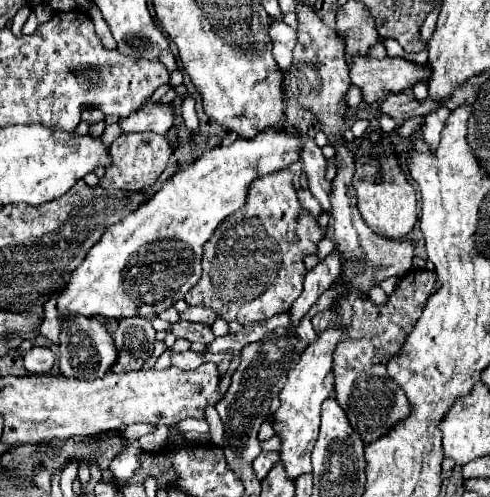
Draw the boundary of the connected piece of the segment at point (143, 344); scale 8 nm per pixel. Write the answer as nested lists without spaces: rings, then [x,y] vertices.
[[[143,317],[121,319],[117,331],[113,333],[115,345],[119,349],[119,359],[111,371],[125,373],[141,369],[141,365],[153,355],[155,337],[157,333],[149,319]]]

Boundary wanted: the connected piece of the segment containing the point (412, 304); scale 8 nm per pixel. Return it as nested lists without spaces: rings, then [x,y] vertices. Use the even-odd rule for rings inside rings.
[[[411,269],[407,275],[399,279],[387,303],[375,305],[369,299],[361,299],[357,293],[351,293],[345,299],[341,299],[337,315],[335,311],[327,309],[311,319],[317,333],[329,327],[347,333],[341,337],[333,353],[335,391],[337,401],[345,409],[351,427],[365,439],[365,443],[383,437],[385,431],[393,427],[393,423],[409,415],[409,401],[405,399],[401,387],[395,385],[395,381],[387,375],[385,365],[401,351],[401,345],[405,345],[405,337],[419,321],[423,305],[427,297],[433,293],[433,289],[437,289],[433,271]]]

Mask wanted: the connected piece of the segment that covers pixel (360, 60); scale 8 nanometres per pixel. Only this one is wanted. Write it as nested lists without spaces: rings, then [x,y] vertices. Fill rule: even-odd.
[[[355,57],[351,63],[351,83],[363,91],[367,103],[383,101],[391,93],[403,93],[417,83],[429,81],[429,65],[419,65],[403,57]]]

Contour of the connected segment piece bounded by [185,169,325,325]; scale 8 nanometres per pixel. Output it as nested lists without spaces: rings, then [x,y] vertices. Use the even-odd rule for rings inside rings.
[[[283,169],[281,173],[259,177],[249,185],[245,205],[233,217],[225,219],[205,243],[203,275],[185,297],[189,305],[211,307],[225,321],[247,325],[287,311],[301,295],[307,273],[303,259],[317,251],[317,243],[325,231],[299,205],[291,179],[293,173]]]

